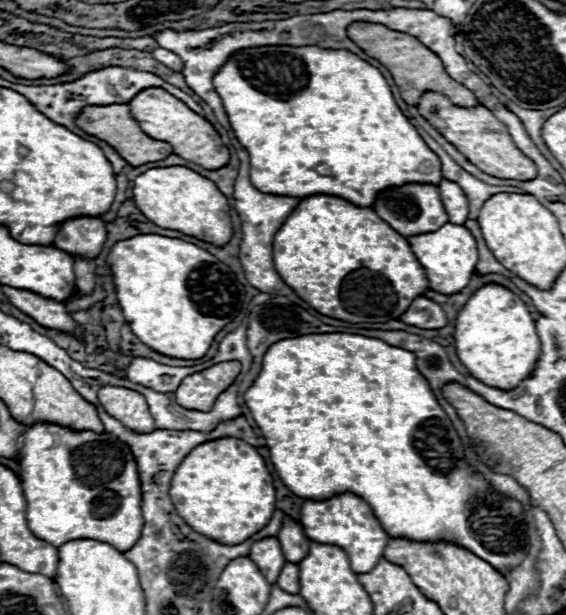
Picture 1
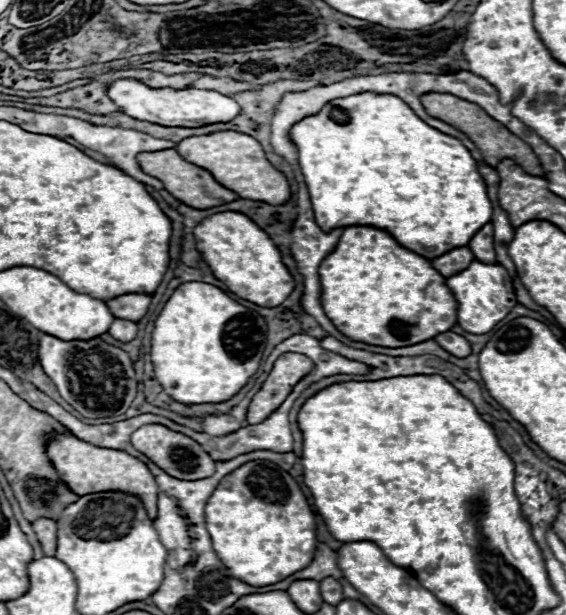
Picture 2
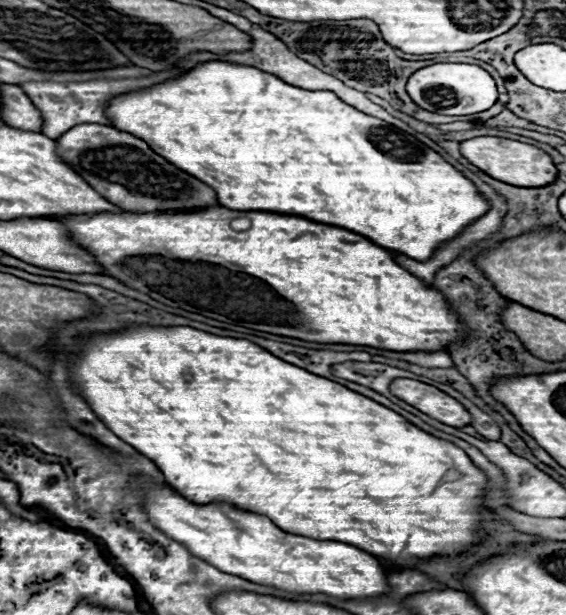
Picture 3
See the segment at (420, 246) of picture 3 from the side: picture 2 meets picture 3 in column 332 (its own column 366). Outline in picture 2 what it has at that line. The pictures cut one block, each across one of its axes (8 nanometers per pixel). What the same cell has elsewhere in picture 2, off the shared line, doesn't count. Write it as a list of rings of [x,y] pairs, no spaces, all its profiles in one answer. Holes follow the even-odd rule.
[[[366,92],[332,100],[318,114],[300,120],[290,130],[290,138],[296,142],[300,170],[322,230],[374,226],[386,230],[404,248],[430,260],[446,254],[446,250],[454,250],[454,246],[466,246],[490,222],[492,204],[486,194],[486,182],[470,150],[460,140],[422,122],[406,102],[392,94]]]

